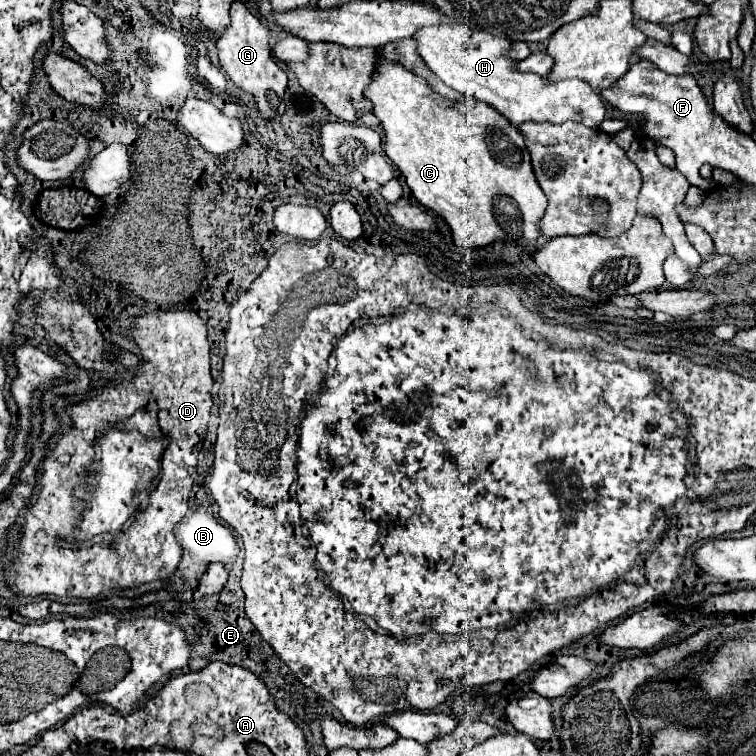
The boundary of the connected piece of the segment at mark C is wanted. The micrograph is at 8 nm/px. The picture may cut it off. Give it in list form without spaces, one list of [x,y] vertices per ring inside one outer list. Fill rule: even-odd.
[[[381,58],[373,70],[371,84],[365,88],[365,98],[373,102],[373,112],[385,130],[385,154],[405,176],[413,196],[423,206],[445,218],[453,230],[457,246],[477,248],[495,240],[511,240],[535,246],[535,240],[541,236],[537,222],[547,208],[547,198],[531,170],[531,158],[521,132],[509,124],[505,116],[485,102],[475,102],[475,106],[469,106],[465,102],[441,98],[437,92],[433,92],[433,88],[429,88],[425,80],[421,80],[421,76],[409,72],[405,66],[397,64],[397,60],[385,58]],[[503,196],[513,200],[513,212],[497,210],[497,202]]]

